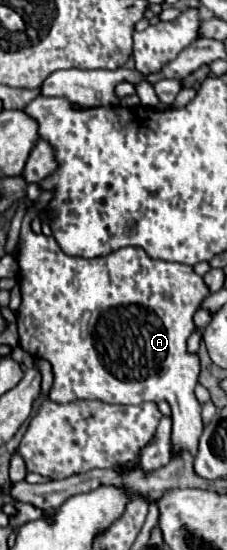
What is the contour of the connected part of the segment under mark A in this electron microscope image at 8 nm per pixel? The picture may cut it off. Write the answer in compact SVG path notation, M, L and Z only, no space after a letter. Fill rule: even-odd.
M53 189L43 191L37 199L36 204L27 209L19 236L19 247L17 247L17 263L19 263L19 287L21 287L21 307L17 311L17 327L19 327L19 347L23 347L23 351L27 351L31 357L39 357L39 359L47 359L51 363L53 369L53 387L49 391L49 399L55 403L71 403L71 401L103 401L103 403L121 403L121 405L139 405L145 403L145 399L165 399L171 409L173 409L173 443L177 451L187 451L191 455L197 453L197 441L201 437L203 431L203 423L201 423L201 403L195 399L193 389L199 381L199 357L195 353L189 353L187 349L187 339L189 335L195 331L195 323L193 323L193 315L195 311L201 307L203 299L211 295L209 287L205 285L203 277L197 275L193 271L193 267L183 265L183 263L171 263L171 261L161 261L161 259L151 259L143 249L139 247L123 247L117 249L105 257L97 257L97 259L83 259L83 257L69 257L61 251L61 247L57 245L55 237L47 237L43 233L33 233L31 222L38 217L44 210L49 201L53 198ZM85 309L91 311L91 321L89 321L89 339L81 339L81 315L85 313Z

